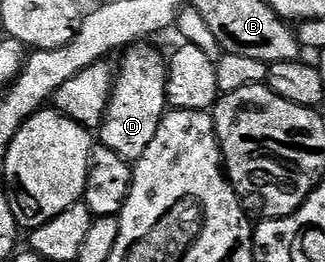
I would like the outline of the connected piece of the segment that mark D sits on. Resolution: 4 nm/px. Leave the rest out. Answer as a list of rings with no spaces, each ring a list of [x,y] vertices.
[[[137,42],[124,49],[125,57],[122,58],[121,65],[116,65],[113,93],[105,111],[105,121],[99,129],[100,144],[107,146],[107,150],[115,150],[119,158],[130,162],[143,158],[167,111],[167,60],[150,44],[152,43]]]

